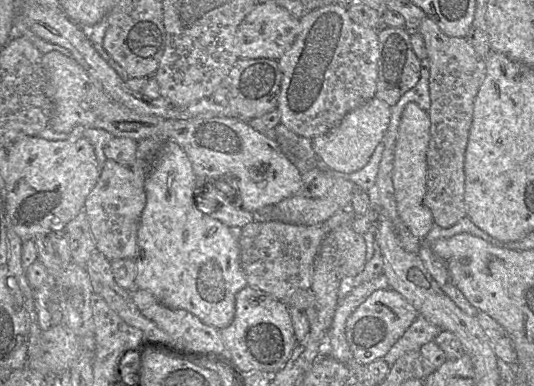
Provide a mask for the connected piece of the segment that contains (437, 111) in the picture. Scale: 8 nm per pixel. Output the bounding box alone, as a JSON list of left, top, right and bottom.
[417,16,485,228]

